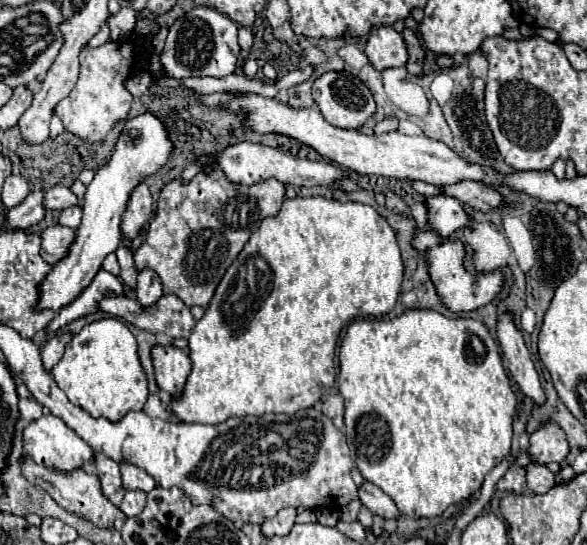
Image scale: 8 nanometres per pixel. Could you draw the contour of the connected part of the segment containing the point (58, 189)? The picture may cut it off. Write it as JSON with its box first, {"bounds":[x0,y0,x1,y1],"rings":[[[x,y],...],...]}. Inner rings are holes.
{"bounds":[42,186,78,210],"rings":[[[52,186],[44,190],[44,198],[42,198],[44,210],[64,210],[76,204],[78,204],[78,198],[66,186]]]}

